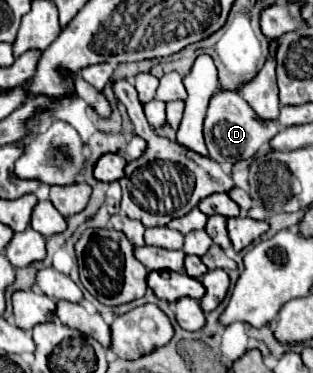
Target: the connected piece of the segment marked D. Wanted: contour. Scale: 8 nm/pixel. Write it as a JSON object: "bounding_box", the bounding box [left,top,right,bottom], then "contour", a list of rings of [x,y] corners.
{"bounding_box":[204,90,278,162],"contour":[[[218,90],[208,106],[208,114],[204,120],[204,140],[208,148],[208,156],[216,162],[240,162],[252,158],[262,144],[270,142],[276,136],[278,128],[274,122],[258,120],[254,110],[248,106],[248,102],[238,94],[230,90]]]}

